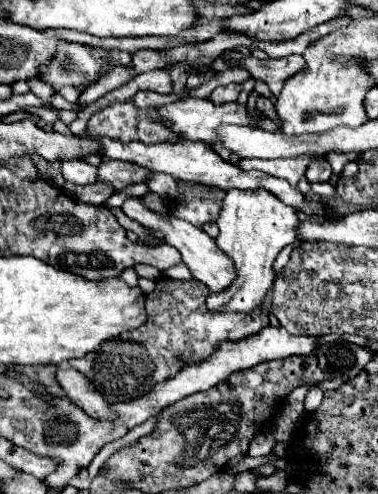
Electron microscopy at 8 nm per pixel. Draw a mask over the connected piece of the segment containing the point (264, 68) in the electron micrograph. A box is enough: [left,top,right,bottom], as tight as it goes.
[223,51,305,97]

